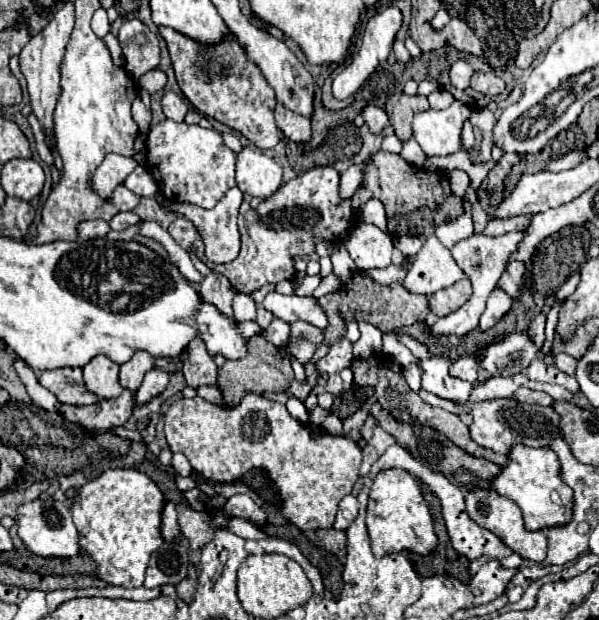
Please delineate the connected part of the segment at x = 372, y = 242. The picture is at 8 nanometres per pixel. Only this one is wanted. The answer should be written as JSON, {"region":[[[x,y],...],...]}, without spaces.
{"region":[[[358,222],[344,240],[344,246],[358,270],[390,266],[390,256],[394,250],[392,238],[372,224]]]}

